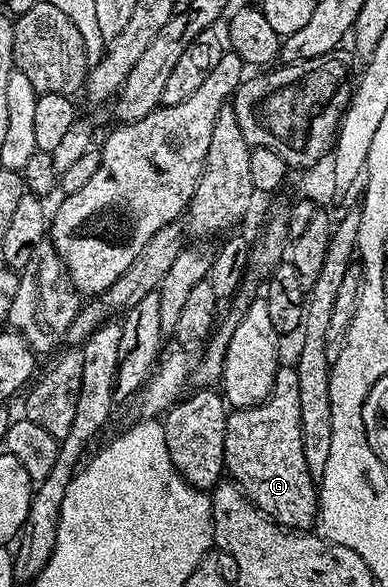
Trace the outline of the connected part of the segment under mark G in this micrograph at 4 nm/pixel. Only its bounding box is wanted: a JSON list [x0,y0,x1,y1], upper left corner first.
[223,365,319,532]

